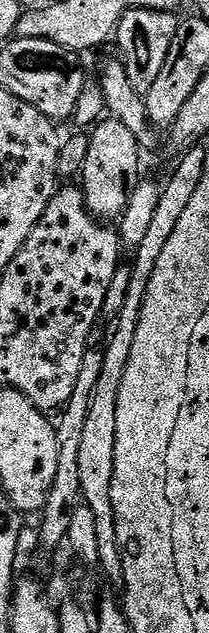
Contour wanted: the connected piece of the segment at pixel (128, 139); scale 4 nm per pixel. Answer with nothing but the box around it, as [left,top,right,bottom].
[81,119,141,219]

